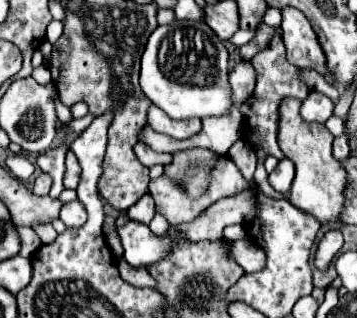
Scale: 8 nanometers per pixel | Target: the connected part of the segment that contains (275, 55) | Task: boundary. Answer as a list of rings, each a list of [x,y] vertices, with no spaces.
[[[275,37],[269,45],[269,49],[257,53],[253,59],[251,59],[253,67],[257,69],[257,87],[255,87],[255,93],[251,95],[247,107],[245,107],[245,119],[247,119],[247,125],[259,133],[259,135],[249,135],[251,139],[257,139],[261,141],[261,149],[267,153],[267,158],[264,161],[264,167],[267,173],[271,173],[276,167],[276,158],[283,159],[283,151],[279,149],[277,145],[277,119],[279,119],[279,101],[283,97],[295,97],[295,99],[305,99],[309,95],[309,87],[299,79],[299,69],[295,65],[291,65],[287,59],[285,59],[285,47],[283,47],[283,39],[281,37]]]

